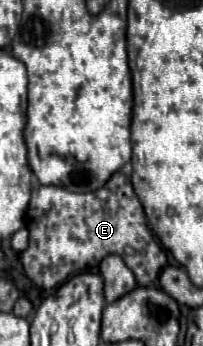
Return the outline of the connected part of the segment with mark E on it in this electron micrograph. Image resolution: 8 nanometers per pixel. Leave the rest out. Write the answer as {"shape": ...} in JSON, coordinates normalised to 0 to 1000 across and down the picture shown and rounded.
{"shape":[[[571,497],[493,549],[424,555],[424,561],[335,555],[325,543],[296,543],[296,538],[187,538],[158,555],[128,653],[148,665],[148,705],[118,728],[89,734],[89,751],[118,769],[128,798],[177,827],[227,832],[227,838],[286,832],[296,821],[335,809],[335,798],[374,798],[394,786],[483,786],[493,751],[532,734],[601,740],[631,775],[660,786],[670,815],[709,827],[759,815],[788,798],[798,775],[818,769],[818,728],[798,723],[798,711],[739,671],[700,590],[650,543],[650,526],[601,497]]]}

